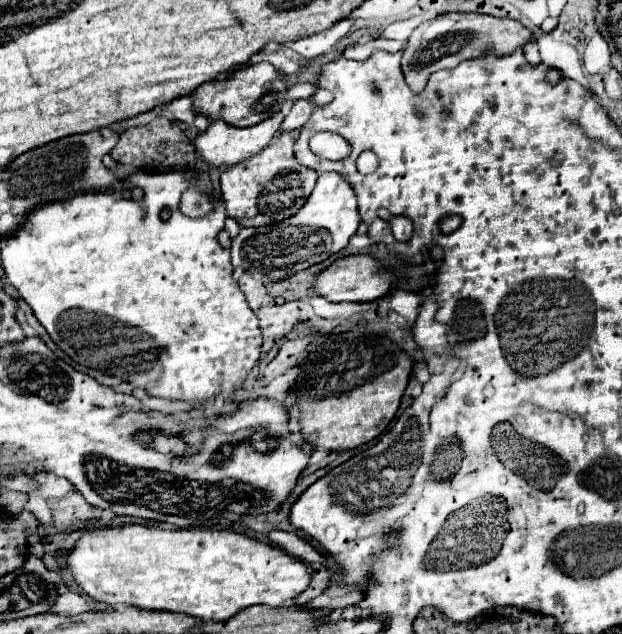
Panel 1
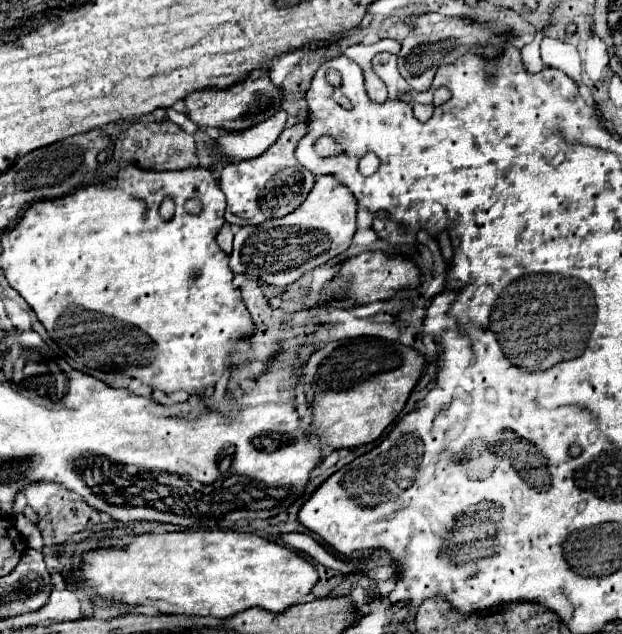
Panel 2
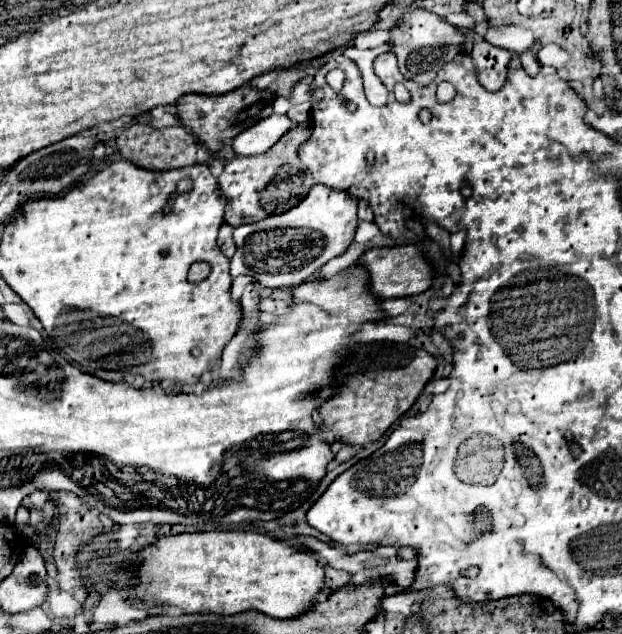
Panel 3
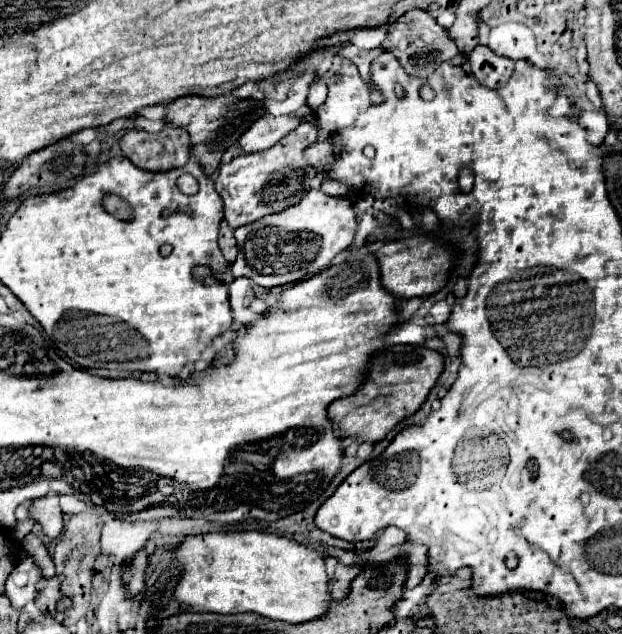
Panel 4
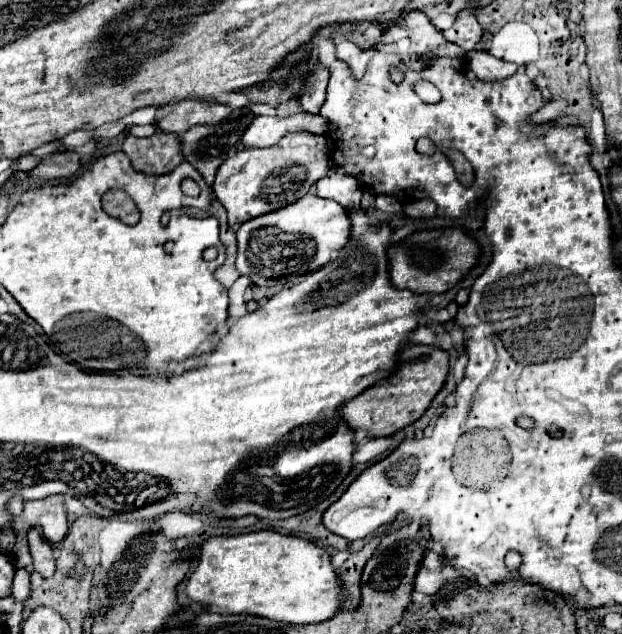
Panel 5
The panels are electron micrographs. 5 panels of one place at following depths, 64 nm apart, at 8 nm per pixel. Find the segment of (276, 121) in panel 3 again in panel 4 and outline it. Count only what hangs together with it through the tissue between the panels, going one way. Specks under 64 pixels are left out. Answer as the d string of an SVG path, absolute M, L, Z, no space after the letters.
M266 114L260 120L256 120L256 124L252 124L252 128L248 128L248 132L242 134L238 144L246 154L262 152L262 150L272 148L280 138L284 138L288 132L292 132L298 124L300 124L300 120L292 118L292 116Z

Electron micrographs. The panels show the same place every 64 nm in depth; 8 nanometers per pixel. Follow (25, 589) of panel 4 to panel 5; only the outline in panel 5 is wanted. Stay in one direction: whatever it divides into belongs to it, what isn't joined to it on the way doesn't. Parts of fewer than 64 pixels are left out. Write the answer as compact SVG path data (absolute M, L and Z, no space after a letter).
M18 568L12 580L12 598L16 602L26 602L30 598L30 572L26 568Z

